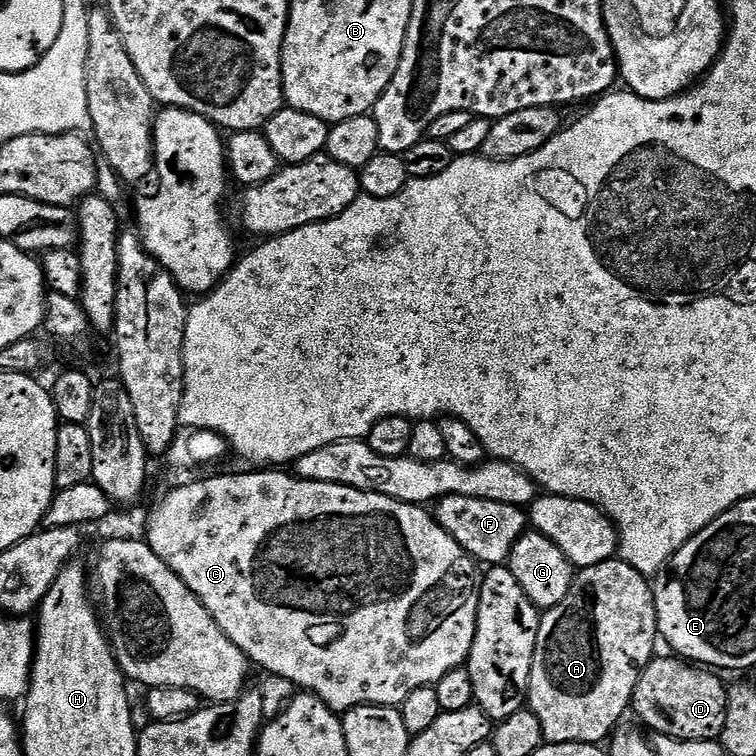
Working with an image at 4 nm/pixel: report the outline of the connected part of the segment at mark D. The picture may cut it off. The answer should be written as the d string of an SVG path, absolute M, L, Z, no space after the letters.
M657 655L642 670L632 695L631 711L634 716L636 712L641 720L639 723L645 729L653 728L651 731L657 736L669 736L675 740L719 741L726 726L729 685L723 684L716 677L719 675L707 667L667 655Z

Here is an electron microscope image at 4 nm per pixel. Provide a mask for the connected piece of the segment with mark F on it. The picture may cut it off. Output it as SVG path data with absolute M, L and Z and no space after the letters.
M443 496L434 508L437 522L466 550L473 560L484 566L500 566L507 561L508 556L514 550L518 538L529 531L530 516L521 505L507 504L506 502L490 502L486 498L466 498L465 496Z

